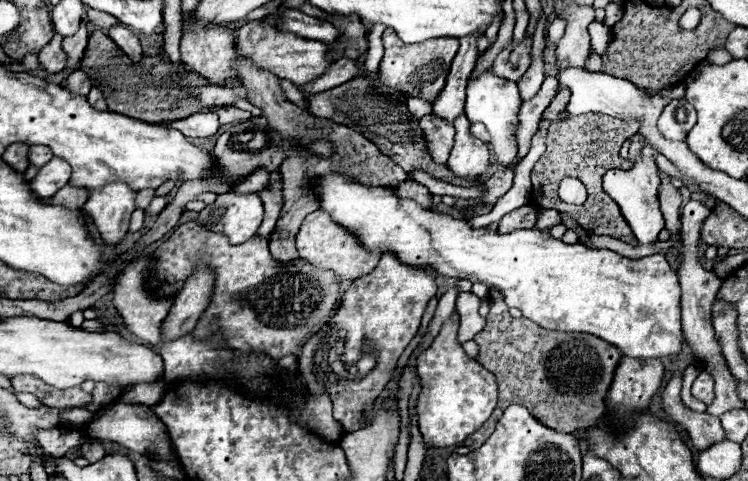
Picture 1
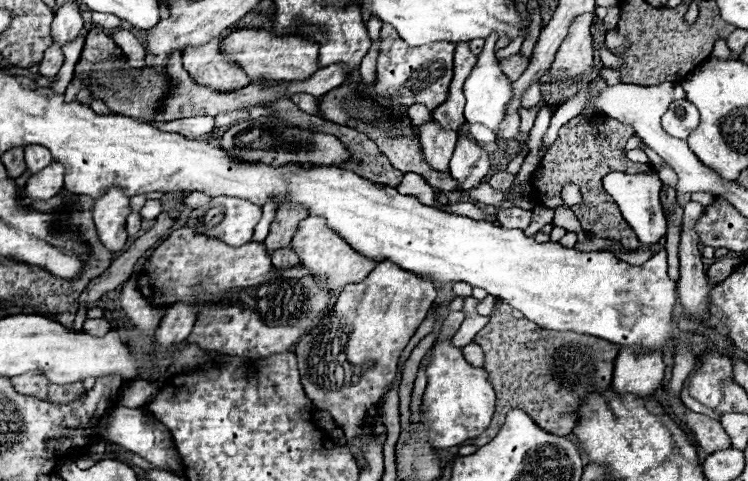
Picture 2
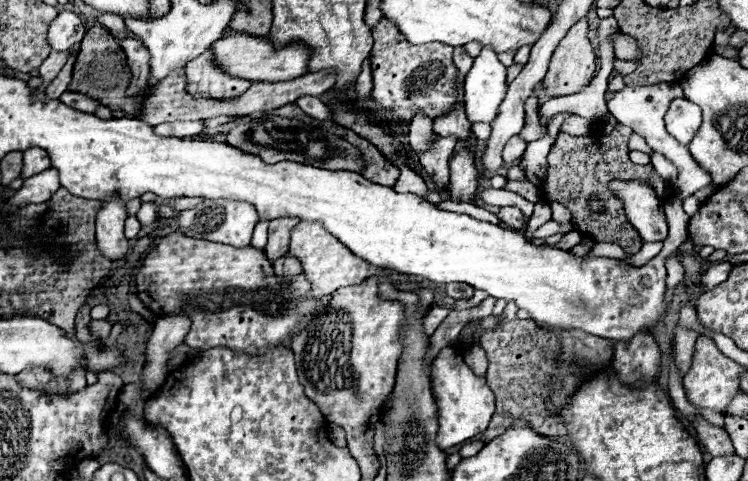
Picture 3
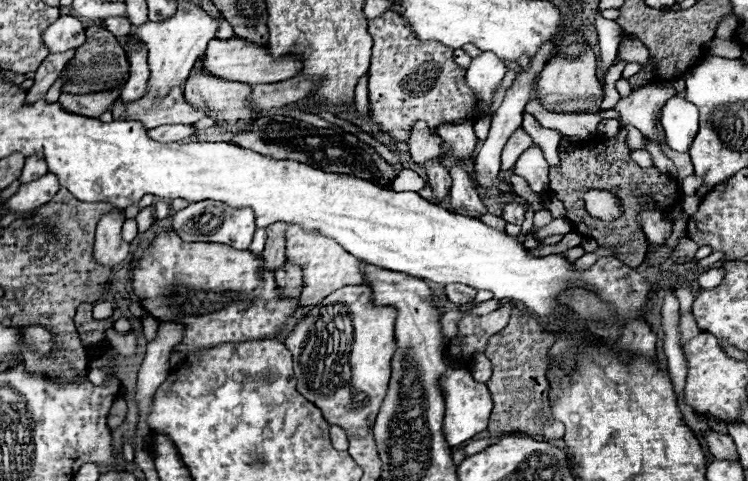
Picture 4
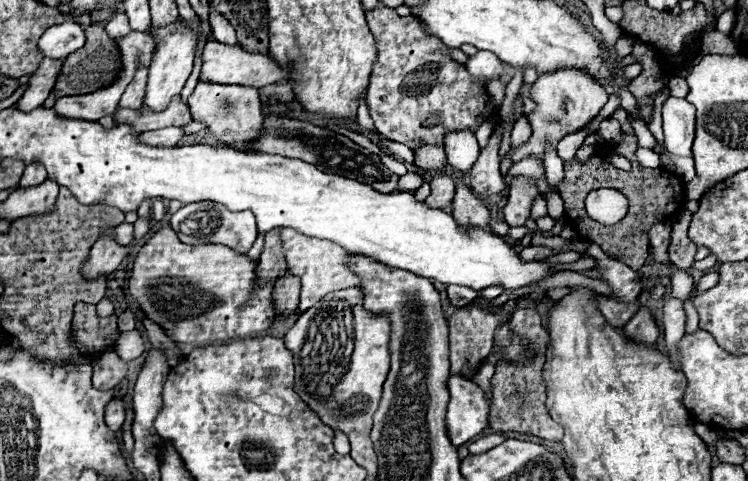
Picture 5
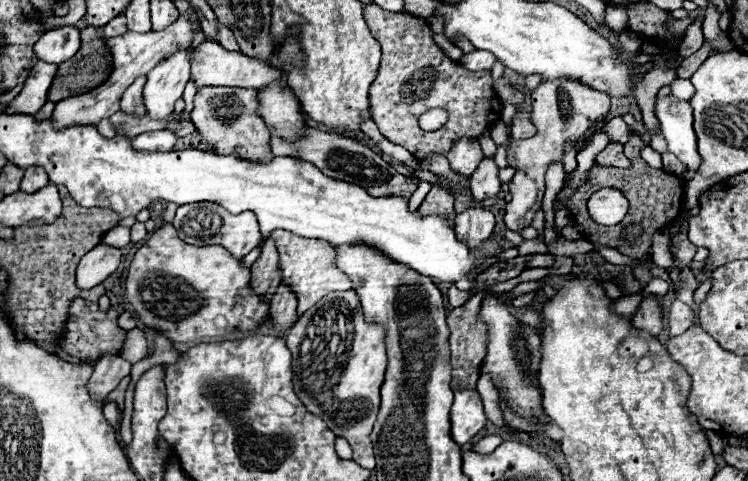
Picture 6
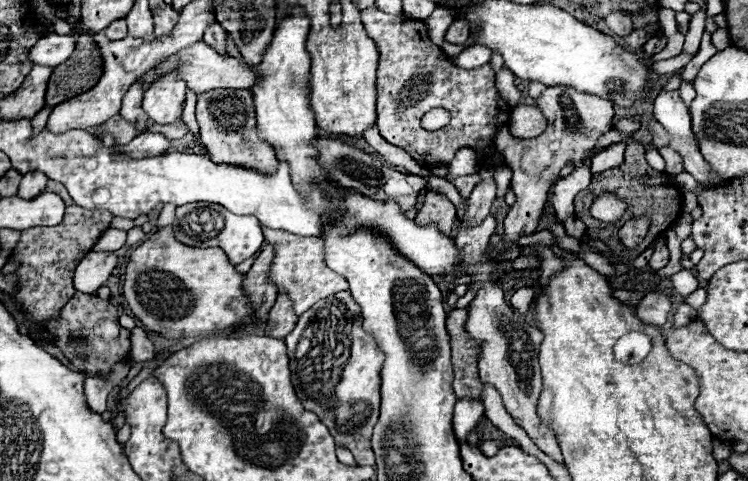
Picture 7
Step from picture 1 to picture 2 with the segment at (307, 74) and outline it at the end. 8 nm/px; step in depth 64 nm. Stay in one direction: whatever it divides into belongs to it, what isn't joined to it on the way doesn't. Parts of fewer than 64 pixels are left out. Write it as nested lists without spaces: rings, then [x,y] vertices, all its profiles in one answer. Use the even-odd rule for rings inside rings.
[[[240,28],[226,36],[226,42],[222,42],[222,48],[226,54],[234,58],[234,62],[252,78],[270,78],[270,80],[286,80],[286,82],[298,82],[304,78],[310,78],[318,66],[318,52],[320,46],[316,42],[310,42],[296,34],[284,34],[278,36],[270,28]]]

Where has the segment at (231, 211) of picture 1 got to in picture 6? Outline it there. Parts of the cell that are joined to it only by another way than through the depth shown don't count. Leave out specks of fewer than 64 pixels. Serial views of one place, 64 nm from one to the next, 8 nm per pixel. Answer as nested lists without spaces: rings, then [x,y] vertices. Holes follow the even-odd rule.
[[[196,202],[190,206],[180,206],[174,220],[172,220],[172,226],[176,228],[178,236],[184,242],[198,244],[198,246],[220,244],[226,250],[230,250],[234,254],[234,258],[244,258],[254,246],[258,246],[262,242],[258,222],[252,212],[230,214],[220,204],[214,204],[214,202]]]

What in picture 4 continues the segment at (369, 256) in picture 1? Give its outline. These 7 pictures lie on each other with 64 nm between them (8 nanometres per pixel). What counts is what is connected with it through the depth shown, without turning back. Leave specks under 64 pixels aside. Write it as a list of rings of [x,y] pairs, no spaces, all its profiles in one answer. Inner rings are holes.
[[[290,226],[286,230],[286,256],[290,262],[298,264],[304,272],[304,288],[302,288],[302,304],[312,306],[318,304],[322,298],[332,294],[342,286],[354,286],[364,282],[362,260],[348,254],[336,240],[320,234],[320,232],[306,232],[302,226]]]

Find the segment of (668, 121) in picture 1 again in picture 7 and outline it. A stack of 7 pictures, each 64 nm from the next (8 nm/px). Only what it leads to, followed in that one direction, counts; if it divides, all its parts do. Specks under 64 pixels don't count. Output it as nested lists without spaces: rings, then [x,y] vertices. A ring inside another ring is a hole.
[[[676,90],[656,96],[654,118],[670,134],[670,148],[674,148],[684,158],[684,168],[688,174],[692,174],[698,182],[704,182],[710,188],[724,182],[724,178],[714,178],[710,174],[710,166],[706,166],[706,160],[698,152],[698,142],[692,134],[688,106],[682,102]]]

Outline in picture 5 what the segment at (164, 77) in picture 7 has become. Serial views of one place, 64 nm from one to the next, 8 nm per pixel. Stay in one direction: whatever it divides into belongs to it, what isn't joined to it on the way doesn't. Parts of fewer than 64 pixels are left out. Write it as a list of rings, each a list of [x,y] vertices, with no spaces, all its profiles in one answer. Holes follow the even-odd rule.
[[[180,18],[162,28],[150,26],[146,30],[146,34],[150,34],[154,38],[156,48],[152,52],[152,64],[148,68],[150,74],[148,74],[148,88],[146,88],[144,102],[150,106],[150,110],[164,110],[166,102],[170,102],[170,96],[180,94],[180,90],[184,88],[184,84],[192,72],[196,46],[198,46],[198,32],[186,20]]]

